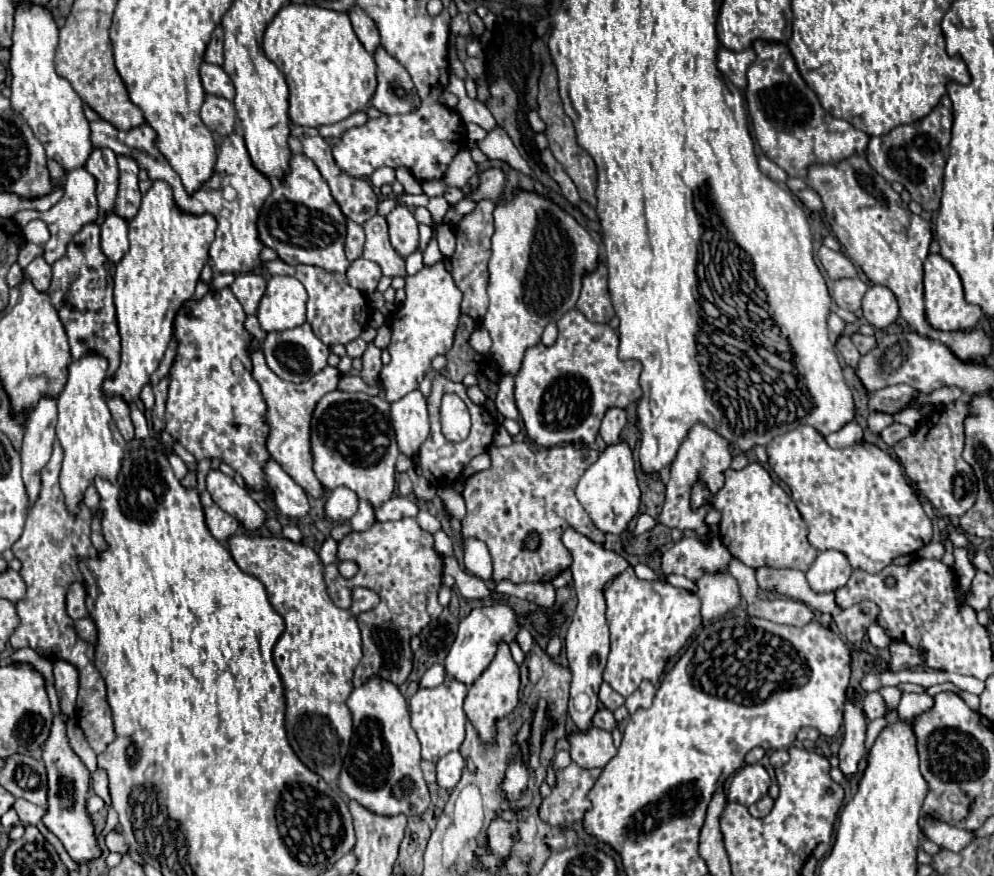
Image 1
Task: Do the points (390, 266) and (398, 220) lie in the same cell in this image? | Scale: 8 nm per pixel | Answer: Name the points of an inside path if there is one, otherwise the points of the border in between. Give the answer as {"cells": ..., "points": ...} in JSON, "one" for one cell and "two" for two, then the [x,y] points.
{"cells":"two","points":[[387,218],[391,244],[393,245],[393,248],[395,248],[395,250],[397,250],[397,252],[404,259],[406,259]]}

